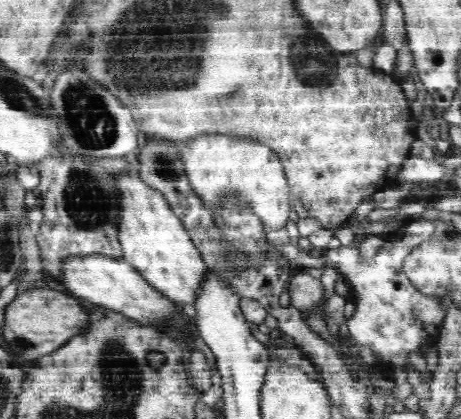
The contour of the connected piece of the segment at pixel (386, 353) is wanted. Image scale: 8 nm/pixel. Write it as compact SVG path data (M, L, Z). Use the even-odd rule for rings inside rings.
M419 218L412 224L408 222L408 226L404 223L398 226L392 234L392 242L386 240L372 258L362 258L359 250L349 245L327 249L325 255L330 264L336 264L344 272L358 296L356 312L346 320L344 331L358 345L372 348L380 360L392 362L391 372L404 366L410 352L420 350L420 346L423 350L436 347L440 340L440 336L436 336L440 334L444 320L440 300L426 298L429 294L418 292L403 272L403 262L409 252L425 243L432 234L434 222L424 222Z

